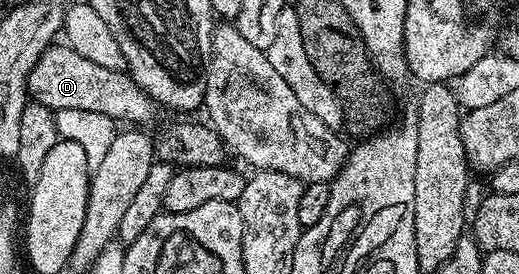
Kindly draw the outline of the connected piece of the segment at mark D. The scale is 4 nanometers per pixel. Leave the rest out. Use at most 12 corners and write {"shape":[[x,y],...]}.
{"shape":[[65,42],[30,71],[33,103],[148,126],[159,105]]}

